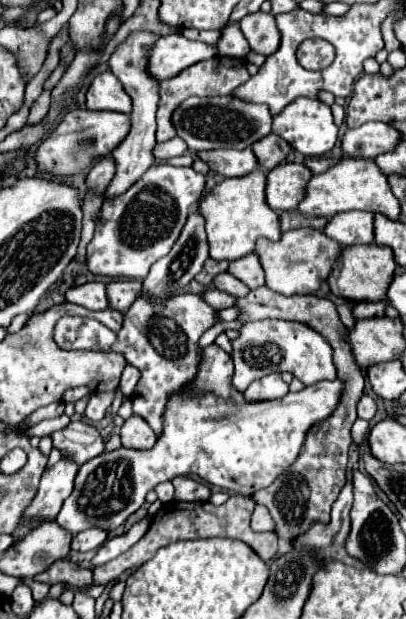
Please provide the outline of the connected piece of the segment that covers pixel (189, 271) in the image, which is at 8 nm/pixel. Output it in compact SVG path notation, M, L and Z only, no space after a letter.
M198 203L192 207L190 215L188 215L188 221L180 233L180 237L176 239L174 247L170 249L170 253L162 259L158 259L152 269L150 269L150 275L144 279L144 287L142 291L154 295L156 299L164 299L164 297L170 297L172 293L180 291L182 287L186 287L196 273L200 273L200 269L204 267L204 261L210 257L208 253L208 241L206 241L206 229L204 229L204 217L202 213L198 211Z

